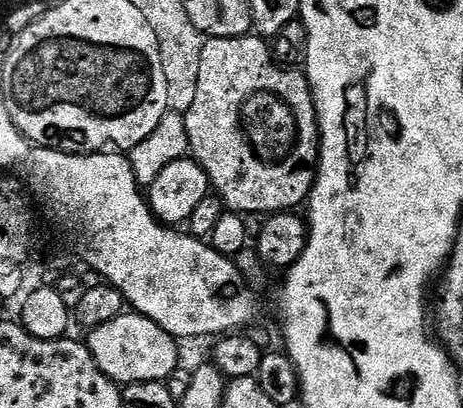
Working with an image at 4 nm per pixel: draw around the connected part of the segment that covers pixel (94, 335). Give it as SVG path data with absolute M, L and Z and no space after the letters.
M134 311L114 317L109 323L90 330L86 336L85 344L91 350L97 367L106 377L124 386L136 385L139 381L166 382L181 365L176 338Z

